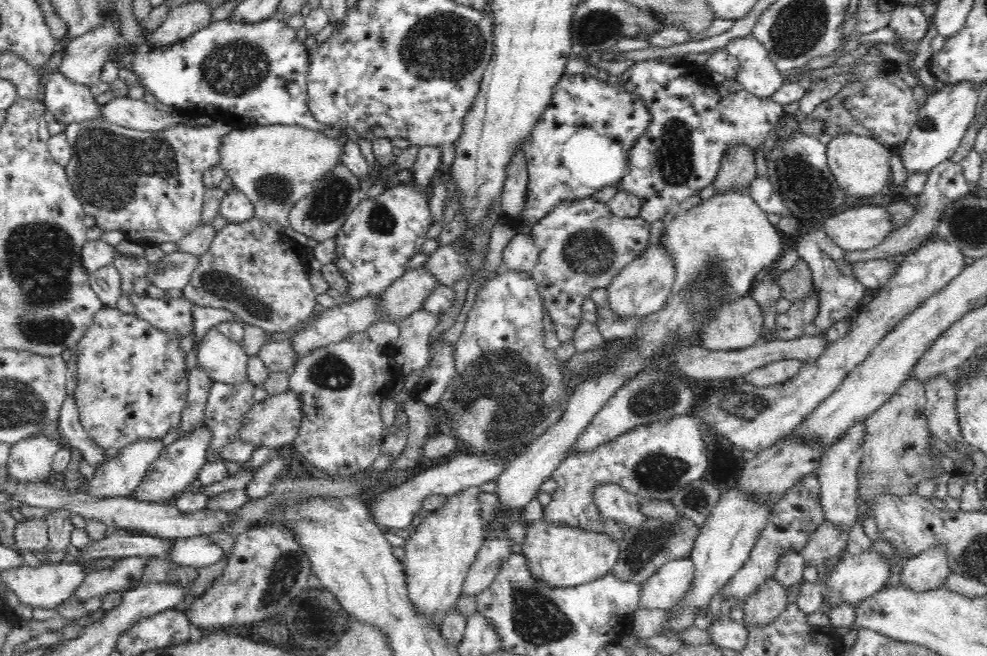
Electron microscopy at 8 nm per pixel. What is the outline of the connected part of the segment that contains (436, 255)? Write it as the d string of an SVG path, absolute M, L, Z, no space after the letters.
M450 243L440 245L430 253L430 258L424 262L421 268L431 274L438 283L447 285L460 278L465 269L465 260L461 258L461 254L457 254Z

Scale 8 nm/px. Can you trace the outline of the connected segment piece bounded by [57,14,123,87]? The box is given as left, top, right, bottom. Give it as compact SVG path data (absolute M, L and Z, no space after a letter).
M115 14L106 19L104 26L70 40L64 48L58 74L71 82L89 87L99 83L102 68L110 60L112 48L117 43L123 43L119 22Z

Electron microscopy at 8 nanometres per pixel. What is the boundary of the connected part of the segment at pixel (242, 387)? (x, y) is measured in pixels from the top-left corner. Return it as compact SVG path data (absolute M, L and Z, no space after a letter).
M208 377L208 394L205 400L202 426L210 431L210 446L206 450L206 463L224 462L223 451L237 439L247 422L247 415L255 404L254 390L256 385L247 378L236 382L218 382Z

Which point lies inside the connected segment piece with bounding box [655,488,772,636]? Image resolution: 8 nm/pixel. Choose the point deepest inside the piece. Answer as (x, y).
(723, 544)

